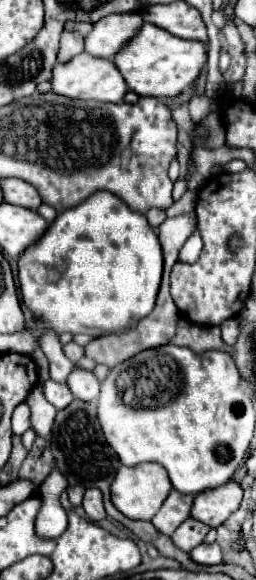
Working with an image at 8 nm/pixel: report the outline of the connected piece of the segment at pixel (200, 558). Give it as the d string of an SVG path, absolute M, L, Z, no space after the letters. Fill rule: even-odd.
M216 542L214 544L200 544L198 548L194 548L190 552L190 556L198 564L222 564L224 562L224 552Z

